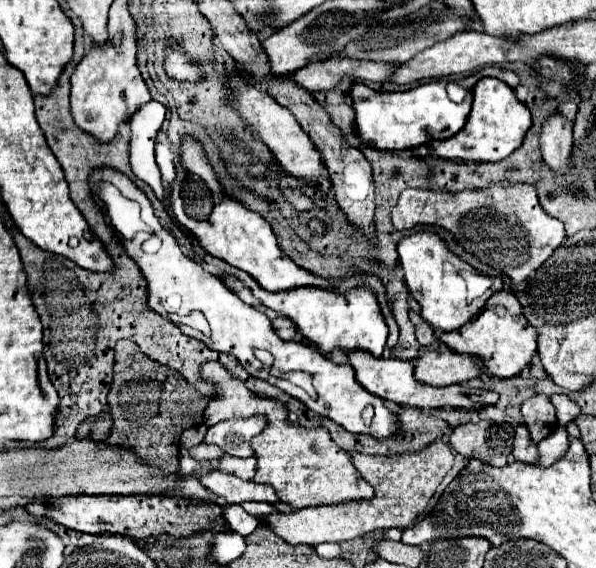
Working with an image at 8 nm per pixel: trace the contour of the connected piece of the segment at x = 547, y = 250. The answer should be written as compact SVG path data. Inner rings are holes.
M490 184L482 190L456 194L408 188L392 210L392 224L396 230L412 228L414 224L438 224L450 230L466 252L510 276L516 284L538 270L566 240L564 224L540 208L536 188L530 184Z

